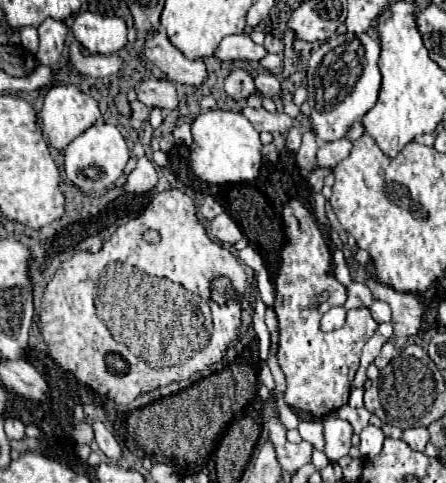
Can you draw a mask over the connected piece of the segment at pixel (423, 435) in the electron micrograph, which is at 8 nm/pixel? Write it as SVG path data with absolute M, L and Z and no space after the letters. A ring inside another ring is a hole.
M409 428L403 432L403 440L413 448L413 450L419 450L423 452L427 442L429 442L429 432L427 428Z

